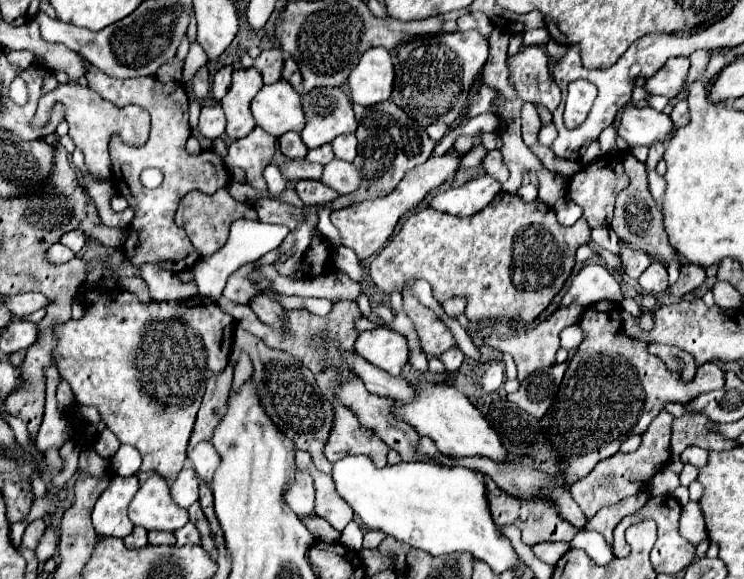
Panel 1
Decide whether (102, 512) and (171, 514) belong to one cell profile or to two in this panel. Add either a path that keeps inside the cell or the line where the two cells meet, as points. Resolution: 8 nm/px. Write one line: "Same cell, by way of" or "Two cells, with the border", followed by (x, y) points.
Two cells, with the border (134, 526), (128, 516), (128, 506), (135, 493), (139, 490), (140, 485)

